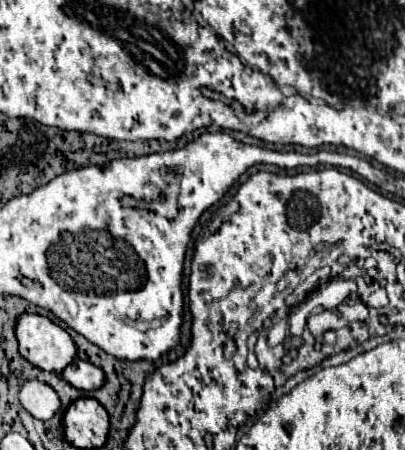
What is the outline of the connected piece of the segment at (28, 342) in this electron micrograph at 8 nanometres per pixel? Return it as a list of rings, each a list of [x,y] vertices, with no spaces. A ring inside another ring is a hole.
[[[22,315],[16,325],[20,355],[42,371],[62,373],[78,355],[78,349],[60,325],[42,315]]]

